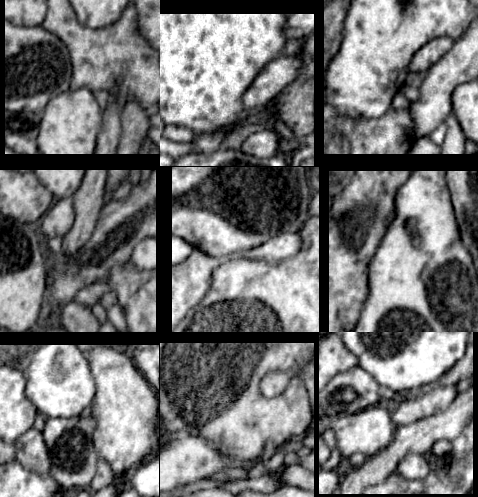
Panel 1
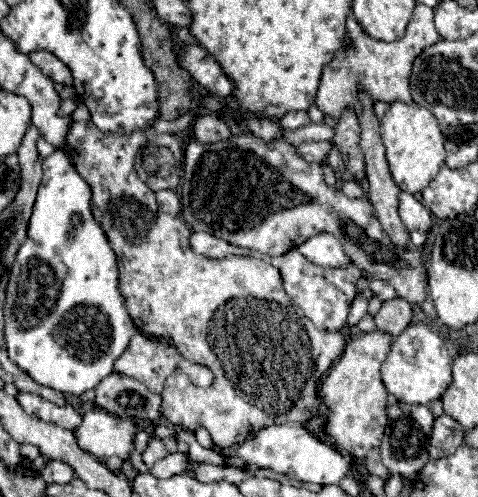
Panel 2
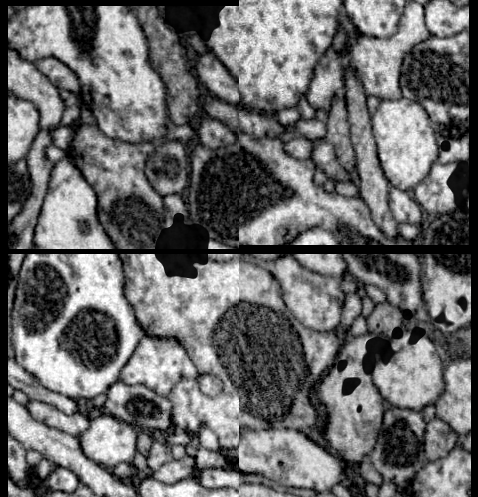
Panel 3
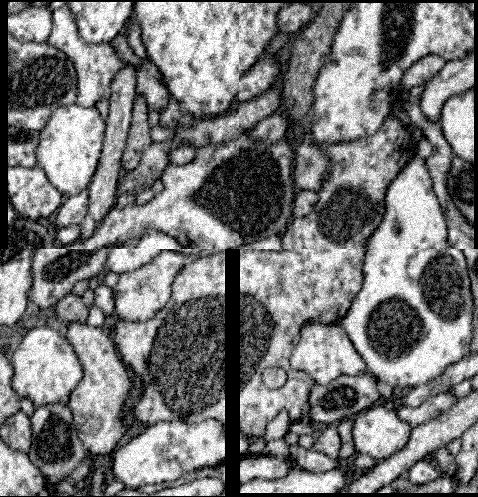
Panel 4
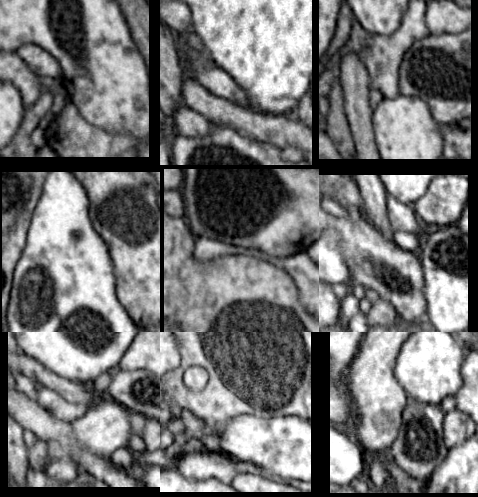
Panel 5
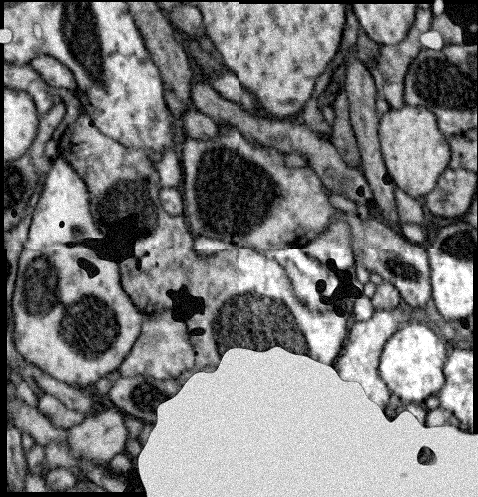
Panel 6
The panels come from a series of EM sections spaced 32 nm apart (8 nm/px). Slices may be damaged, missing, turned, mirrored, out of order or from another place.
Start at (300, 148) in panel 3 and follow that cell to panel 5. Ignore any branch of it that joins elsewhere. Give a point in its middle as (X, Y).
(293, 154)

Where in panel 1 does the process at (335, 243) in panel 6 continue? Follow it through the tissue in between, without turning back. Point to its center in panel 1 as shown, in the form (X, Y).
(149, 254)

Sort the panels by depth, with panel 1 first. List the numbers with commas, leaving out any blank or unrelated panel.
1, 2, 3, 4, 5, 6

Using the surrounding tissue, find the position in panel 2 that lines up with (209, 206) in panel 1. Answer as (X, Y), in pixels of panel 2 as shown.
(281, 205)

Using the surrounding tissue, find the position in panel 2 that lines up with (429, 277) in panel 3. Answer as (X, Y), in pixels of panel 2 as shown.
(437, 272)

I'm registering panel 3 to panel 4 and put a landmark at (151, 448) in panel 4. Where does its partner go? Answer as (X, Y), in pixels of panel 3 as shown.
(304, 454)

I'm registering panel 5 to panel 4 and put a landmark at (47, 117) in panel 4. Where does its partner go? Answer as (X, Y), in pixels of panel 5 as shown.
(430, 109)

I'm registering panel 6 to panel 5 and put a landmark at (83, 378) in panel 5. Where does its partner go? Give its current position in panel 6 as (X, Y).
(83, 384)

